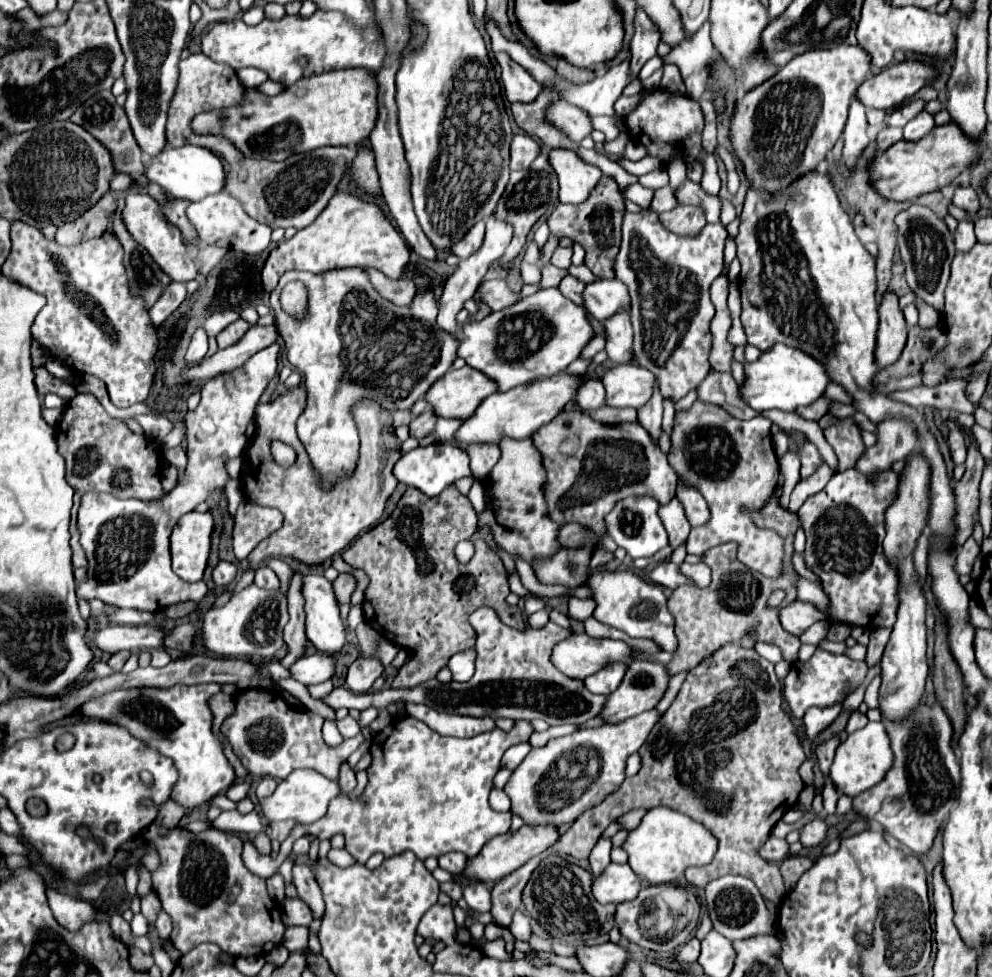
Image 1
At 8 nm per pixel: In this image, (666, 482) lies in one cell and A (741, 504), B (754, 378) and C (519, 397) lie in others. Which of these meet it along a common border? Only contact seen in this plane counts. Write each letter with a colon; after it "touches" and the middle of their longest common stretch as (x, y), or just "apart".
A: touches (671, 468)
B: apart
C: touches (544, 423)

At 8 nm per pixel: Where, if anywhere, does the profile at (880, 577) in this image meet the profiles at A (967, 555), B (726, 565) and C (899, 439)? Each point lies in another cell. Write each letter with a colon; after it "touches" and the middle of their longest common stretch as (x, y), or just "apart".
A: apart
B: touches (799, 518)
C: touches (863, 474)

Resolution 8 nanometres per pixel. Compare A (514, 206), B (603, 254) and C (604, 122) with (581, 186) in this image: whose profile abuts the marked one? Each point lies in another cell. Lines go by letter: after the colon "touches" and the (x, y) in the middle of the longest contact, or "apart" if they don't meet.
A: touches (555, 173)
B: touches (587, 196)
C: apart

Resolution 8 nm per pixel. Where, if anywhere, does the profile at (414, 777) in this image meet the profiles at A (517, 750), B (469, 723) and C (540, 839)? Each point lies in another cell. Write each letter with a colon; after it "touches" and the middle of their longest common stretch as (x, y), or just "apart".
A: touches (510, 747)
B: touches (446, 735)
C: touches (487, 842)

